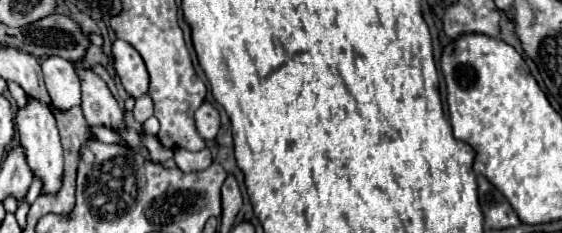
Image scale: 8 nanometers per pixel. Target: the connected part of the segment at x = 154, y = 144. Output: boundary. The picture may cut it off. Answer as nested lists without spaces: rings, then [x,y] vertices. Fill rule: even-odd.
[[[141,135],[141,141],[143,141],[143,145],[149,149],[151,159],[153,159],[155,163],[163,163],[163,161],[167,161],[167,159],[173,157],[173,151],[171,151],[171,149],[165,149],[165,147],[157,141],[157,137]]]

